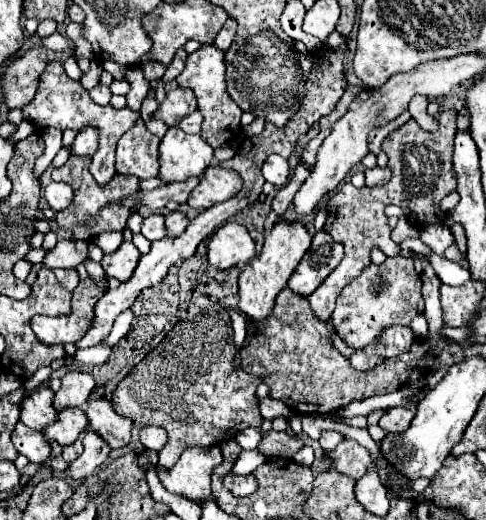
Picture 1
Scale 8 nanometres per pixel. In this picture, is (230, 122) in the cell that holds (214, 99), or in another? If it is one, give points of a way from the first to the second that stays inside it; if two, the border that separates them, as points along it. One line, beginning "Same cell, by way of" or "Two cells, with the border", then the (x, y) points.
Same cell, by way of (221, 117)

